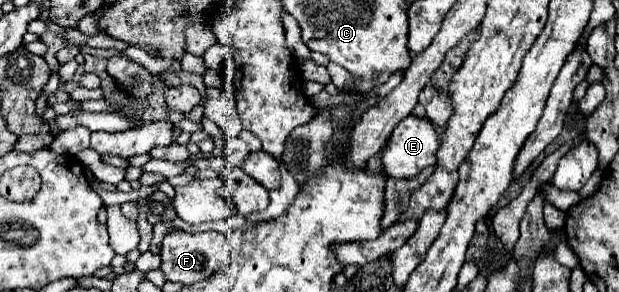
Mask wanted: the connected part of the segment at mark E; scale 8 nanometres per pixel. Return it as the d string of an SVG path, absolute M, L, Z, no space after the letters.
M407 116L403 118L391 136L391 142L387 146L387 150L383 152L383 170L391 176L391 178L413 178L417 176L423 168L427 166L435 166L437 158L435 152L439 148L439 136L433 128L433 124L427 118L415 118L415 116Z

